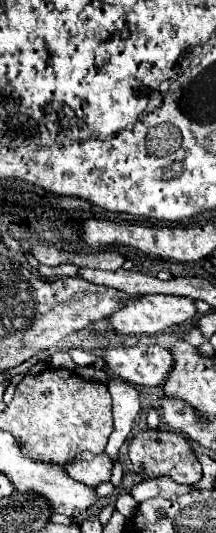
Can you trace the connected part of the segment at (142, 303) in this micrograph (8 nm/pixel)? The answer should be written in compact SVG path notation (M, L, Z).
M147 294L109 316L111 328L121 334L159 334L197 316L197 300L187 296Z

